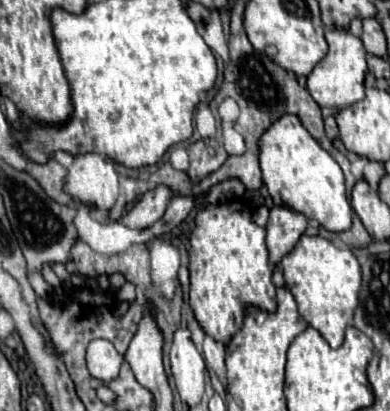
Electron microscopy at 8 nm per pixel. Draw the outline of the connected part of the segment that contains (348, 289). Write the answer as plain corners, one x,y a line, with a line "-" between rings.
303,234
291,254
281,260
281,268
285,284
299,306
299,314
309,322
309,326
321,332
331,348
339,348
359,302
361,266
353,252
347,246
335,246
321,236

